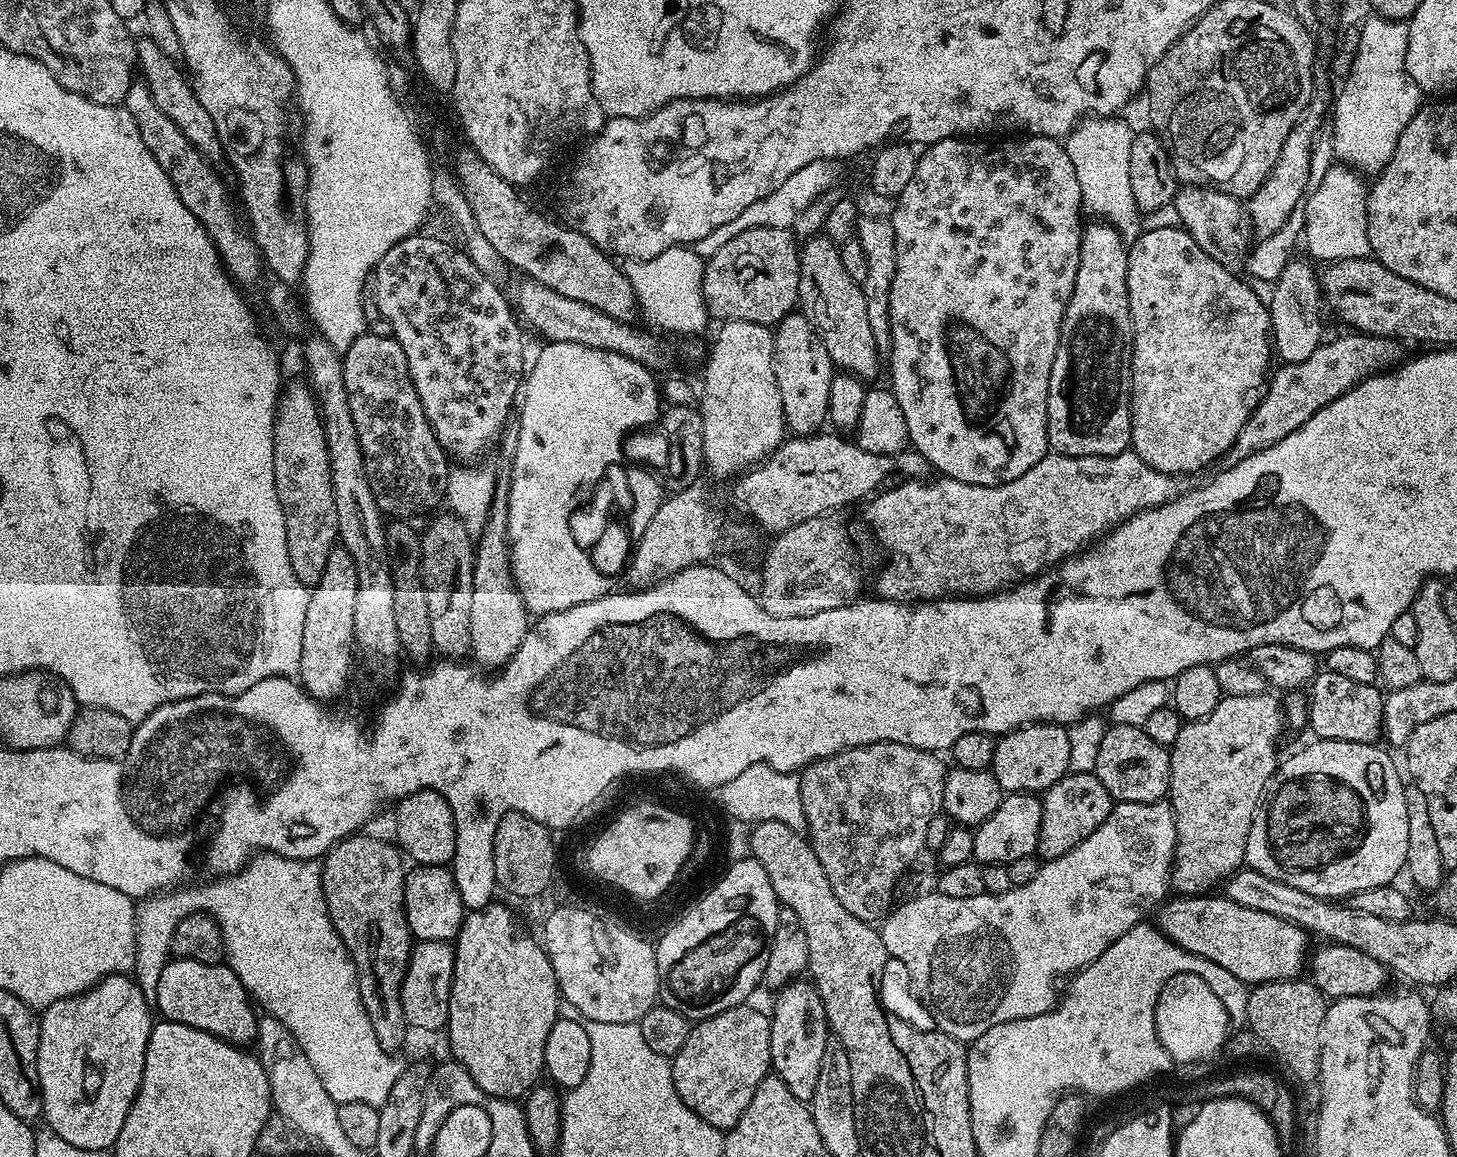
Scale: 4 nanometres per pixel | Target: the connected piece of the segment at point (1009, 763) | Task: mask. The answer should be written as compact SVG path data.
M1025 724L1012 732L1003 733L997 739L994 762L990 771L998 778L1005 793L1031 792L1043 794L1054 782L1068 775L1070 745L1068 729L1063 724Z

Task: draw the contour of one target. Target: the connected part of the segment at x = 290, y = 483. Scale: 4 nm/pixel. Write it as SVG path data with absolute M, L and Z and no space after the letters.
M307 383L292 384L279 393L276 402L276 421L274 422L274 486L278 490L278 502L282 502L282 514L286 518L286 542L290 550L290 566L294 574L302 583L309 586L316 584L318 578L322 578L322 570L326 566L326 558L332 548L338 544L338 514L334 510L334 490L330 482L330 458L328 457L328 447L326 446L326 430L324 429L324 418L320 414L320 405L316 402L316 397L312 394L312 389Z

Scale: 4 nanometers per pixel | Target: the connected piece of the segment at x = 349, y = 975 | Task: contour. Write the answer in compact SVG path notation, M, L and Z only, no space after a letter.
M261 852L253 856L239 872L213 879L216 880L213 884L200 884L197 888L180 886L147 897L136 913L134 979L144 997L150 1002L155 1001L156 979L170 959L174 926L178 926L178 922L190 914L207 912L216 919L222 930L228 967L238 974L249 997L261 1009L264 1007L267 1015L278 1018L278 1022L282 1022L282 1026L286 1026L294 1038L298 1038L298 1046L306 1050L306 1058L310 1058L314 1074L322 1078L326 1094L330 1094L337 1105L366 1102L379 1108L386 1102L390 1090L394 1090L402 1064L395 1060L395 1055L385 1052L378 1038L374 1038L374 1026L370 1026L370 1018L362 1006L356 967L342 938L334 930L324 901L320 870L321 865L315 860L291 860L273 852Z

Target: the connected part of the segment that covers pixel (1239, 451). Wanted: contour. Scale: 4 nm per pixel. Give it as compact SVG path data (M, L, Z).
M1340 334L1334 342L1319 344L1310 358L1302 358L1302 362L1293 364L1281 363L1280 369L1271 373L1264 399L1246 426L1238 430L1232 449L1222 458L1225 465L1242 462L1242 458L1250 458L1250 454L1258 454L1258 450L1266 450L1274 442L1282 442L1286 434L1298 430L1302 422L1314 418L1322 406L1334 402L1334 398L1342 398L1346 390L1361 384L1367 376L1389 371L1405 359L1406 353L1400 349L1403 348L1401 341L1389 340L1386 336L1348 335L1352 336Z

